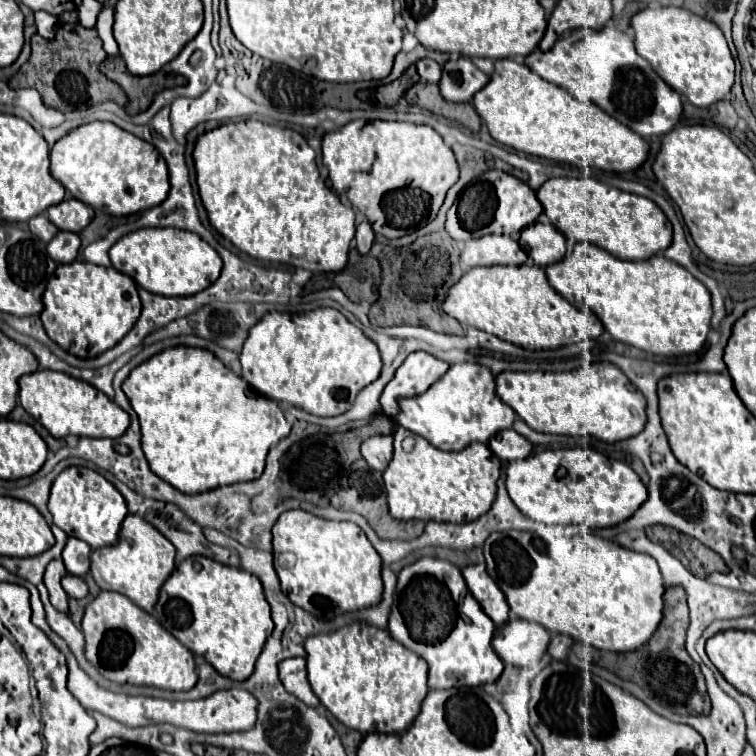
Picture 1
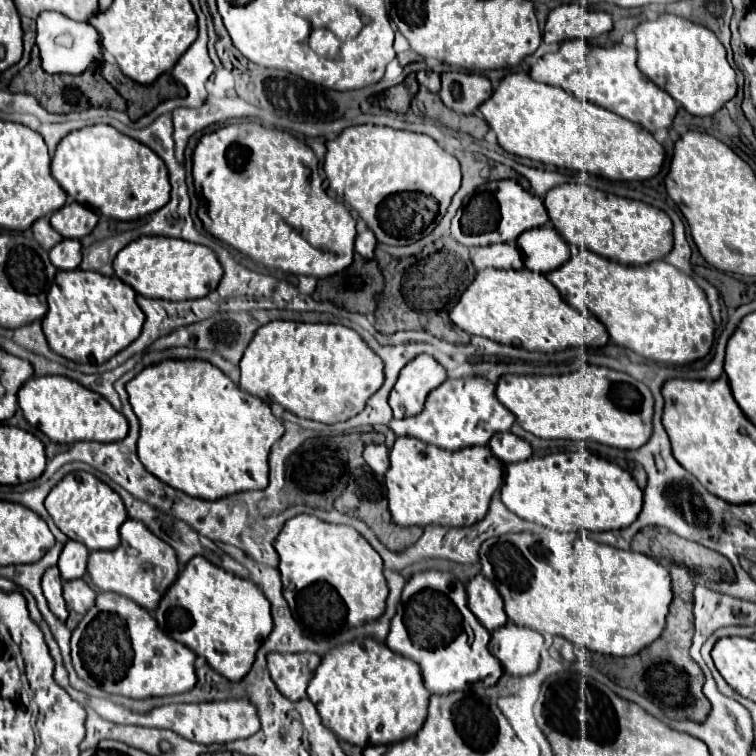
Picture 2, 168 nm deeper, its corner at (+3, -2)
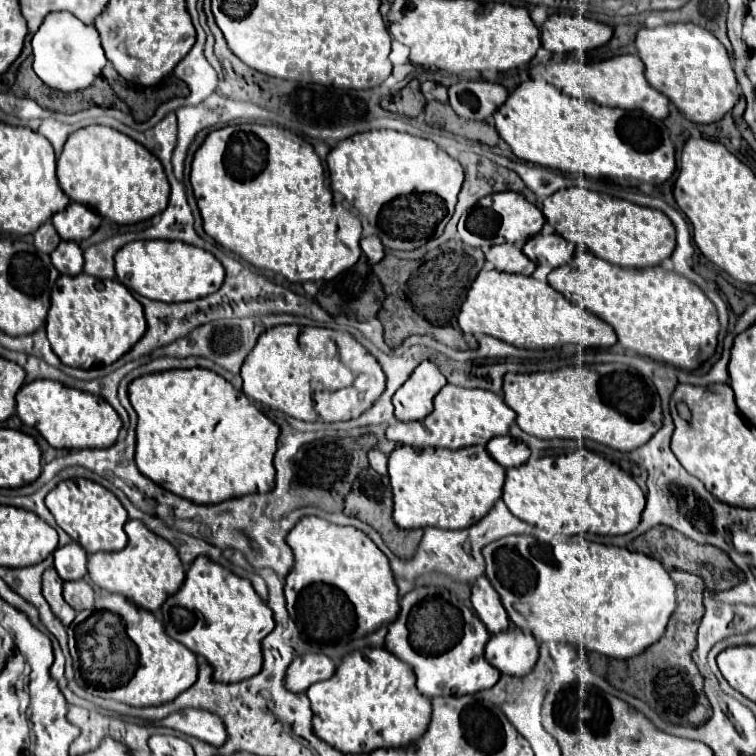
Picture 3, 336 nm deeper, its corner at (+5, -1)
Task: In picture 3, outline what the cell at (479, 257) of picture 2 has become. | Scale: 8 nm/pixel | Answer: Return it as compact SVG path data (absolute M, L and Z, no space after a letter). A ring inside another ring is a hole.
M504 243L504 245L492 245L486 251L486 261L494 265L494 269L498 271L506 271L506 273L522 273L522 275L532 275L536 265L532 261L528 261L528 257L524 257L522 251L518 251L516 247Z

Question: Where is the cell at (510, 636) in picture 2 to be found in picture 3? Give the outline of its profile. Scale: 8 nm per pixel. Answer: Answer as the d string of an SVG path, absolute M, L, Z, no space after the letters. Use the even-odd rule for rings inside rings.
M518 627L496 633L486 643L486 659L506 675L526 675L538 661L538 639Z

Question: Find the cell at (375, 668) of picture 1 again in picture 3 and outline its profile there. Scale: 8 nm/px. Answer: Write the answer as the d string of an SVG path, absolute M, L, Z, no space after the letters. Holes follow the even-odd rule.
M364 647L344 655L342 661L336 665L334 675L326 681L310 685L306 695L314 711L314 733L318 733L320 739L324 739L328 745L336 747L342 753L372 753L382 747L410 745L426 731L432 713L430 699L416 689L412 667L382 647Z

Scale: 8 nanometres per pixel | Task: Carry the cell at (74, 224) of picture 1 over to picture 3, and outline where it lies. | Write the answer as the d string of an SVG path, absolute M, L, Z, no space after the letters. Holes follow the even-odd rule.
M70 203L64 211L52 217L58 235L64 241L76 241L76 243L88 239L94 233L94 229L100 225L100 221L102 221L100 215L92 213L82 203Z

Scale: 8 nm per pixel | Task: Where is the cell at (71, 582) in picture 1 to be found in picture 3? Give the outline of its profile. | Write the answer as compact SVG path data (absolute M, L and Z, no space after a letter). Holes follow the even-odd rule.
M78 579L78 581L68 581L64 583L64 601L74 609L74 611L84 611L92 609L94 605L94 589L88 581Z

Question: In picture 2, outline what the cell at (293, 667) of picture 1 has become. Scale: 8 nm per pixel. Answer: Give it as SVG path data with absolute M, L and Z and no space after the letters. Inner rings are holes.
M268 654L268 670L272 674L274 684L288 700L306 698L306 686L318 668L318 654Z

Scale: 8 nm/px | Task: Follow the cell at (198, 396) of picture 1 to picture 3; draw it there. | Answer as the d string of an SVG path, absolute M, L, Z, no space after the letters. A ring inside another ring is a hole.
M202 367L150 373L130 383L128 395L138 413L136 465L156 485L194 503L220 503L230 497L268 493L274 487L272 457L280 427L218 373Z

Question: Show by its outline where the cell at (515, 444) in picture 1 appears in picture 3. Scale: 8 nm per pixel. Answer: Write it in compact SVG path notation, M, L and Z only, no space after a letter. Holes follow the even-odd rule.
M504 435L504 437L494 437L488 445L486 445L488 453L506 469L510 467L518 467L522 463L528 461L530 457L530 449L526 447L526 443L522 443L516 437Z

